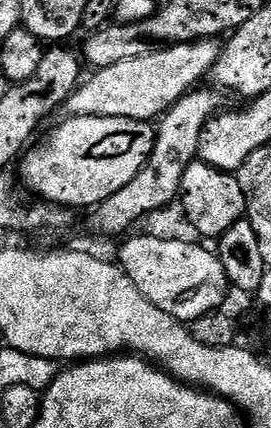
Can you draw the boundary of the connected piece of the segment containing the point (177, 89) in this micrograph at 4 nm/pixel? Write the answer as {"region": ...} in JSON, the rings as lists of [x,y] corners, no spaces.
{"region":[[[219,40],[191,41],[185,45],[175,45],[169,49],[160,49],[157,53],[142,55],[142,59],[130,59],[123,63],[114,63],[114,67],[95,70],[92,78],[85,80],[70,95],[66,106],[68,117],[125,117],[139,121],[155,122],[168,112],[169,107],[178,103],[193,89],[201,84],[200,81],[211,74],[214,63],[219,59],[222,45]]]}

